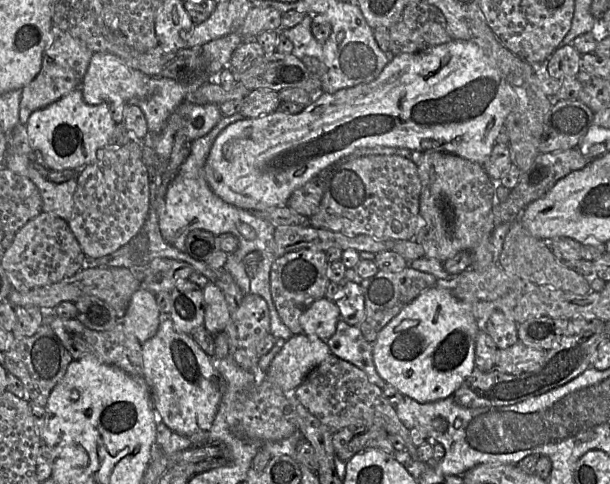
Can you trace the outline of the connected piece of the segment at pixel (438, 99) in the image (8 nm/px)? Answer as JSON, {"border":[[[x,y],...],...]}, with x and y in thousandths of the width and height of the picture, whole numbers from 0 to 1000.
{"border":[[[741,83],[684,110],[641,116],[638,130],[615,165],[564,182],[549,192],[530,190],[511,200],[510,211],[492,233],[470,236],[456,225],[443,236],[411,246],[400,244],[372,260],[354,283],[334,339],[334,364],[348,395],[370,419],[405,436],[466,426],[485,390],[511,368],[523,364],[530,351],[541,351],[561,326],[582,310],[616,302],[667,306],[689,314],[728,312],[780,335],[793,345],[813,295],[813,281],[820,264],[828,258],[831,240],[848,213],[843,178],[823,159],[818,147],[803,130],[790,99],[774,83]]]}

